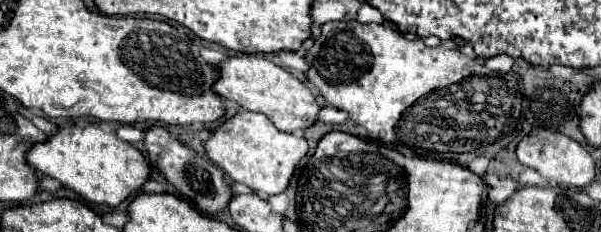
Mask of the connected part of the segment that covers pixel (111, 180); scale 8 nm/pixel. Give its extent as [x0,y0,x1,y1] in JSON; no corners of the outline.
[25,124,149,206]

